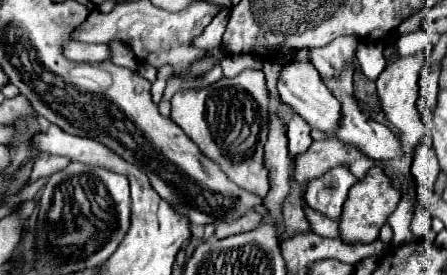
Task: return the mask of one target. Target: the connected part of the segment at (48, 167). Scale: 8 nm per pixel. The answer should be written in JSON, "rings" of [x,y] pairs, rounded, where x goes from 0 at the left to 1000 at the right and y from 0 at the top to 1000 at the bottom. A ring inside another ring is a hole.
{"rings":[[[92,560],[92,567],[78,575],[78,596],[74,596],[74,625],[69,625],[69,655],[65,655],[65,662],[87,655],[87,647],[96,647],[96,640],[110,640],[110,633],[119,633],[123,618],[145,611],[154,589],[159,589],[159,582],[145,575],[145,567]]]}

